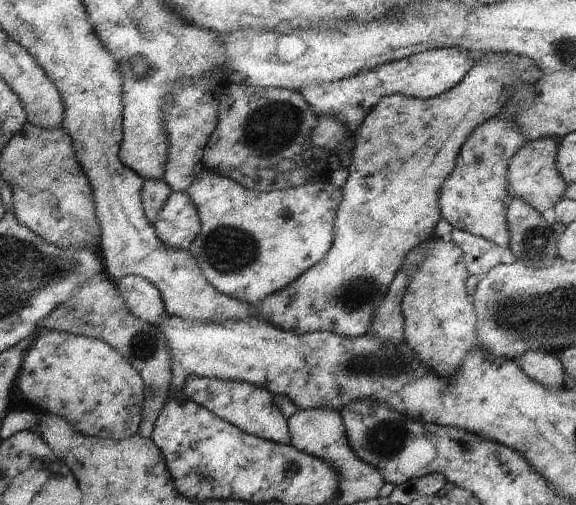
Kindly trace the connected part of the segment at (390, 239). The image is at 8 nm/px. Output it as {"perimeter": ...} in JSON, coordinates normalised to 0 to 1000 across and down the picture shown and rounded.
{"perimeter":[[[845,103],[828,119],[828,125],[823,125],[818,131],[818,137],[814,137],[804,150],[804,156],[790,172],[785,172],[755,192],[733,198],[708,194],[693,186],[665,190],[637,222],[637,228],[628,236],[628,242],[613,265],[611,275],[615,289],[608,299],[608,325],[601,331],[604,349],[595,372],[590,374],[592,398],[589,400],[587,414],[580,426],[575,489],[568,495],[568,501],[561,507],[557,517],[535,529],[523,545],[517,545],[512,554],[502,558],[498,566],[491,566],[486,574],[477,574],[472,582],[462,584],[460,590],[446,596],[446,600],[436,602],[439,628],[469,640],[474,648],[484,650],[486,653],[505,655],[505,659],[512,663],[528,661],[530,657],[569,655],[571,659],[580,659],[587,665],[608,669],[630,665],[635,659],[637,650],[644,644],[648,618],[653,612],[653,600],[660,598],[660,592],[667,586],[674,564],[679,560],[682,549],[686,549],[686,539],[694,533],[707,499],[720,493],[720,489],[727,489],[727,485],[734,481],[738,483],[740,475],[752,473],[750,467],[753,467],[752,453],[755,442],[764,434],[759,402],[762,368],[786,335],[790,313],[797,303],[800,285],[807,283],[811,269],[821,259],[823,251],[835,248],[844,236],[854,234],[856,228],[870,220],[880,196],[887,192],[887,180],[891,180],[898,168],[903,168],[905,162],[922,164],[925,156],[932,156],[939,152],[939,149],[943,149],[943,145],[931,135],[929,125],[918,115],[894,107],[880,107],[877,103]]]}

